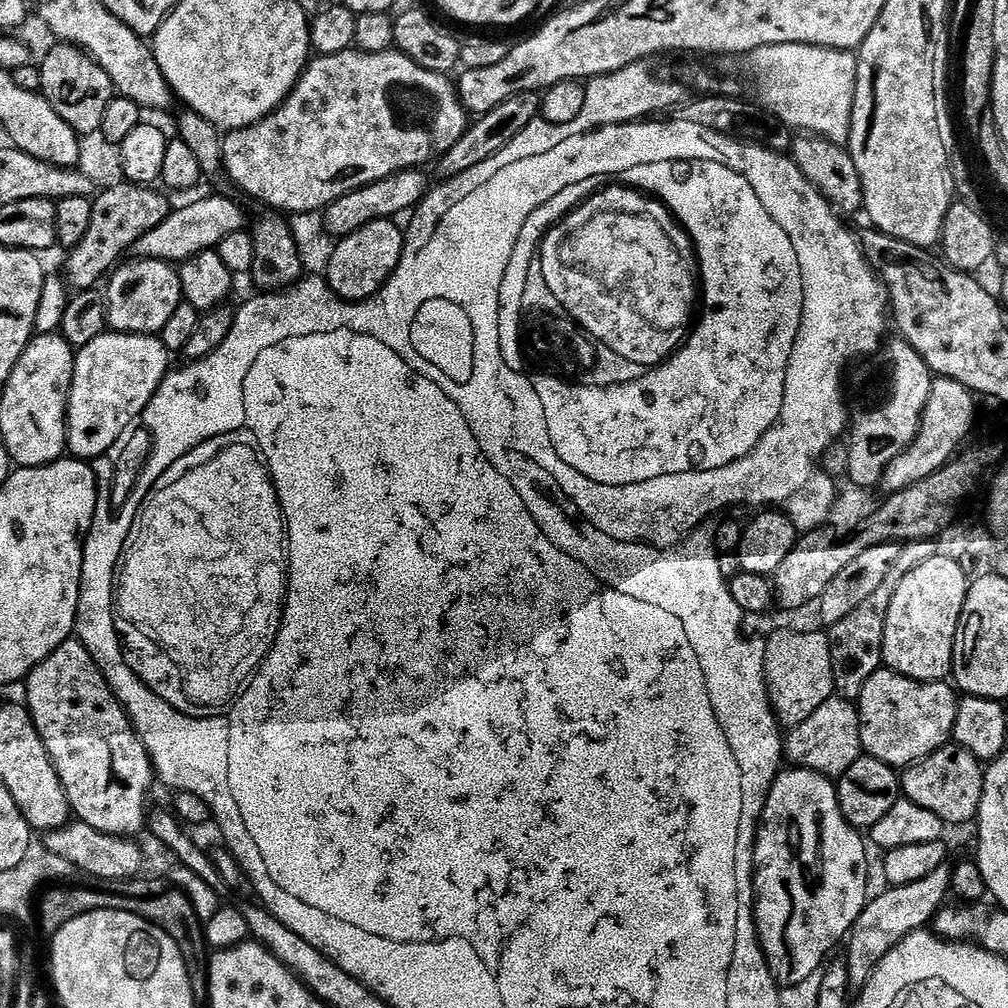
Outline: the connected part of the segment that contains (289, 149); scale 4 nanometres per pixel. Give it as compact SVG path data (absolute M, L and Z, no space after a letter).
M349 50L333 56L317 55L300 76L296 89L288 95L275 112L259 120L257 124L229 131L223 137L223 171L227 178L229 176L242 191L249 192L254 199L261 200L264 204L269 204L272 207L269 209L277 213L319 212L328 208L338 198L342 198L342 194L350 194L350 190L358 190L362 186L373 184L387 176L404 172L407 168L423 169L425 167L423 164L431 165L448 153L450 146L454 146L454 142L458 142L458 138L462 138L464 131L470 127L470 113L462 106L457 85L453 81L451 84L448 80L451 79L445 73L426 70L418 66L418 62L406 58L406 54L395 50L382 54Z

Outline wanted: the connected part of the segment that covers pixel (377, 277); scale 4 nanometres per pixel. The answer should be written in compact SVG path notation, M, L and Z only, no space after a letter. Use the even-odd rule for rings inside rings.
M396 220L370 222L370 226L343 237L335 245L326 279L336 295L349 302L368 300L391 278L400 265L406 235L405 229L398 225Z

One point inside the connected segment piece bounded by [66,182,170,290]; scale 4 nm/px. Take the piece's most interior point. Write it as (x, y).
(120, 215)

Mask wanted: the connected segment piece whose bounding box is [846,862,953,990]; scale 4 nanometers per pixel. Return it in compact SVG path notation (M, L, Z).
M945 862L942 866L938 866L938 870L934 870L934 874L926 874L926 878L921 878L919 882L910 882L910 886L898 886L897 888L885 887L885 892L880 892L877 896L875 893L869 899L862 910L862 914L854 922L851 932L846 937L849 989L863 989L868 979L872 977L872 972L878 966L878 962L882 962L882 958L886 954L890 954L890 950L894 950L898 946L898 942L902 942L910 934L927 929L935 921L937 912L945 907L947 900L944 899L949 899L952 891L952 870L953 865Z

